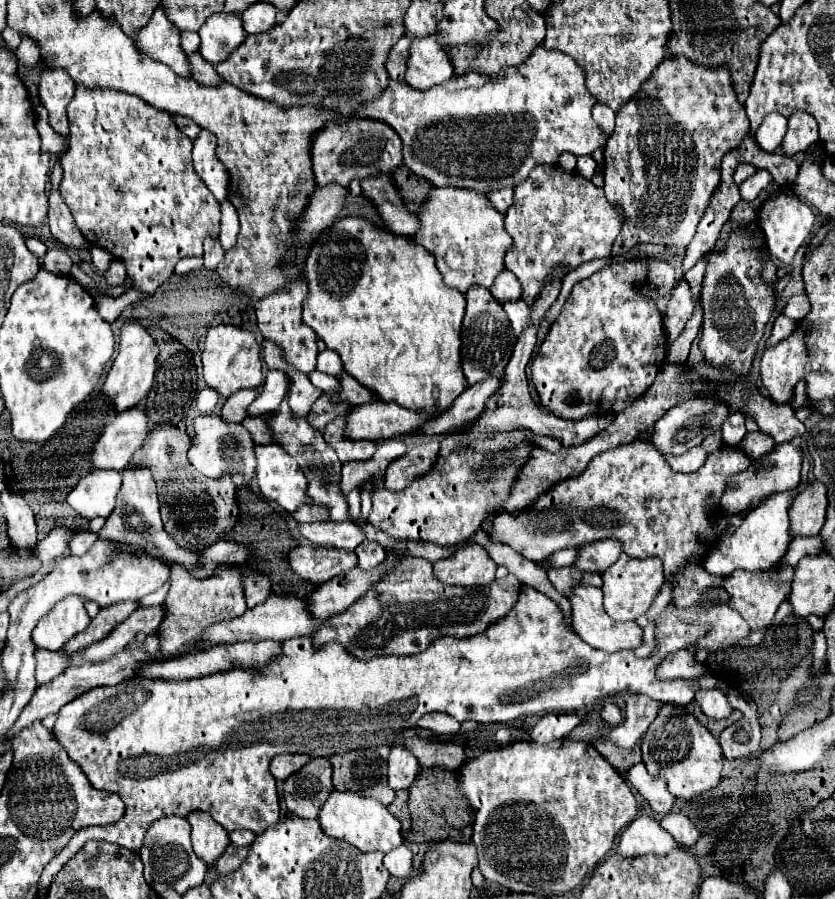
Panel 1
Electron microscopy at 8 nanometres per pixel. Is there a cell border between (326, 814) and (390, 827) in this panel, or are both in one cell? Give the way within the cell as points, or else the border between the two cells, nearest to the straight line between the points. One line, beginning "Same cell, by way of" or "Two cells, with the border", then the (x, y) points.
Same cell, by way of (328, 816)

